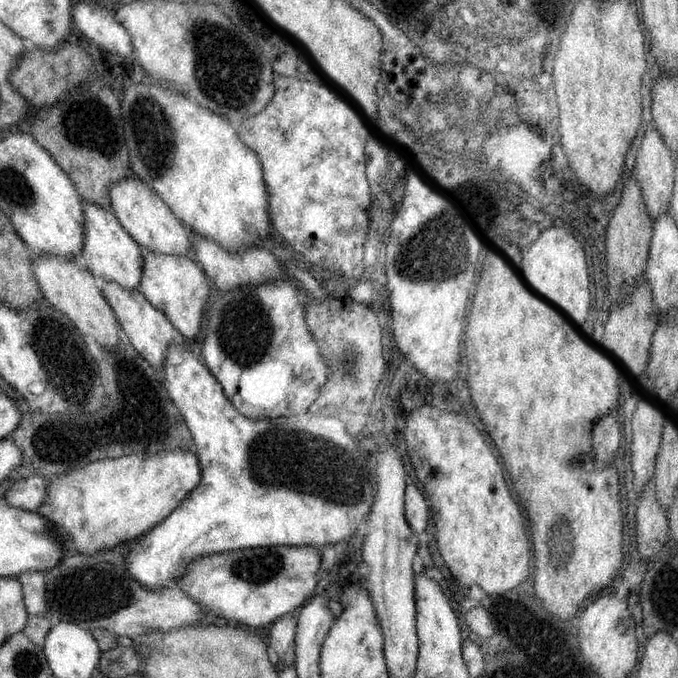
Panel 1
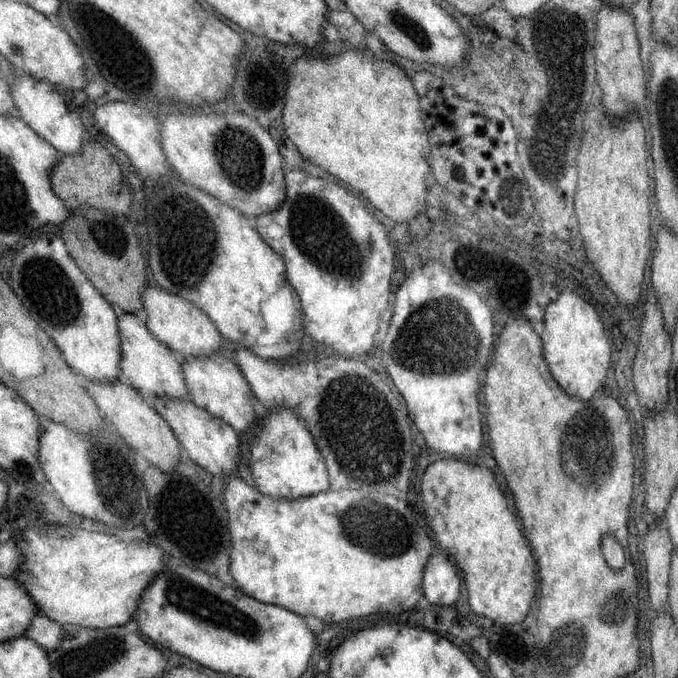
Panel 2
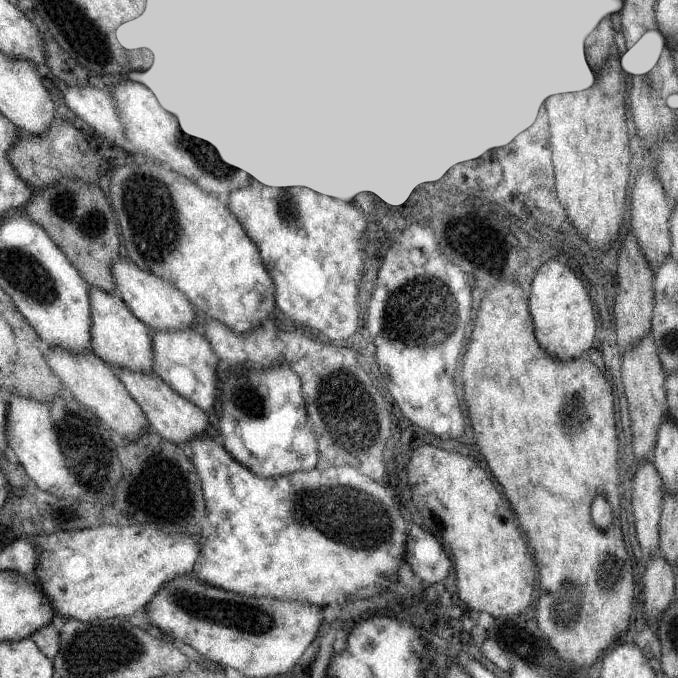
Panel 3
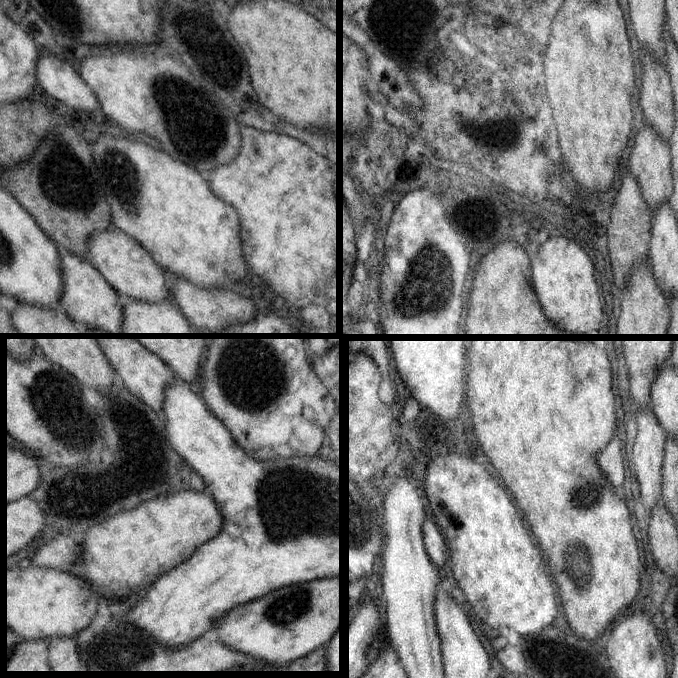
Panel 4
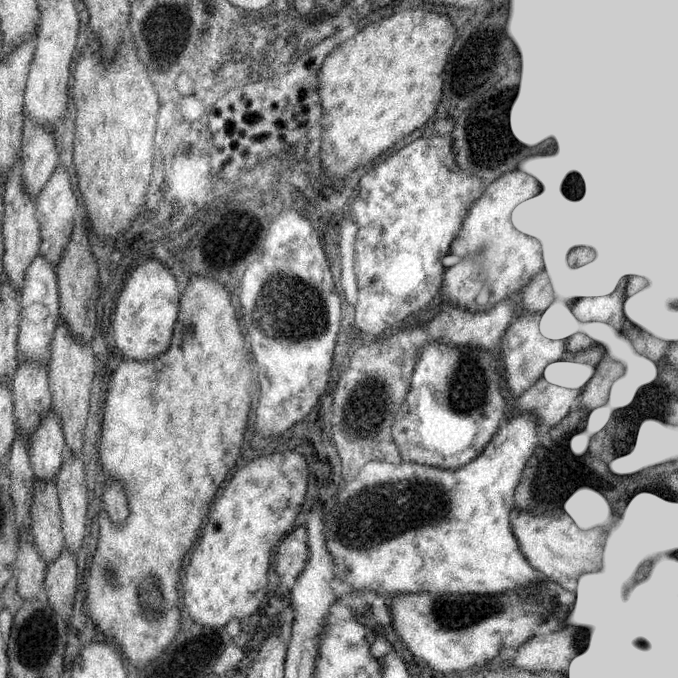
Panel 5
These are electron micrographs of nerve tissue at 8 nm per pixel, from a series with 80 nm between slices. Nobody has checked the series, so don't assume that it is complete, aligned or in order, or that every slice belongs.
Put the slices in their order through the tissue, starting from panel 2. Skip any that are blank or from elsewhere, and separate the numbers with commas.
2, 3, 5, 1, 4

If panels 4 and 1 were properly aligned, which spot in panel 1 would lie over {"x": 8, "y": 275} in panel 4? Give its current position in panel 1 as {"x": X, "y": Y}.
{"x": 20, "y": 212}

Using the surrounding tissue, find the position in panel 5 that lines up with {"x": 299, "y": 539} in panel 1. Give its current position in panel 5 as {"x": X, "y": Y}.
{"x": 407, "y": 583}

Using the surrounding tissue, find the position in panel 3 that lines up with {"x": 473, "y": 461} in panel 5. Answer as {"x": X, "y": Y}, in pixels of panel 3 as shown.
{"x": 242, "y": 467}

